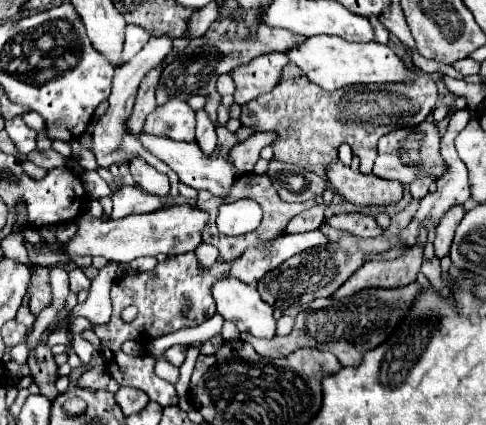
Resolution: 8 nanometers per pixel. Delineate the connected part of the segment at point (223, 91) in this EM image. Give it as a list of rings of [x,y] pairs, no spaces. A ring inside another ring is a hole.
[[[222,74],[216,82],[216,90],[220,96],[226,96],[226,94],[234,94],[234,82],[228,74]]]

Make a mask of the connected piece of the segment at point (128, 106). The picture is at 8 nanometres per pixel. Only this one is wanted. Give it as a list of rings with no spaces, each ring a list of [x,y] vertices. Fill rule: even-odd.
[[[152,36],[150,42],[144,46],[144,50],[140,50],[140,54],[136,54],[136,56],[134,56],[130,62],[126,62],[124,66],[116,68],[112,94],[110,94],[110,98],[108,98],[110,108],[108,108],[108,112],[96,122],[94,132],[92,132],[92,154],[96,156],[98,166],[102,166],[102,168],[110,168],[110,164],[118,164],[118,166],[120,166],[120,164],[128,164],[128,162],[135,157],[144,159],[159,172],[168,176],[171,184],[169,195],[173,199],[176,199],[179,197],[178,185],[180,183],[177,174],[168,165],[148,152],[148,150],[142,148],[142,146],[140,146],[140,140],[138,140],[136,136],[128,134],[128,130],[124,128],[124,122],[126,122],[126,118],[128,118],[130,112],[132,112],[134,98],[136,98],[136,90],[138,90],[140,82],[146,78],[146,74],[148,74],[150,70],[154,70],[154,68],[172,52],[172,46],[174,46],[174,38],[170,38],[170,36]]]

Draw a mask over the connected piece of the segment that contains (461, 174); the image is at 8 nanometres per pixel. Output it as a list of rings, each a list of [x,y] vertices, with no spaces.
[[[454,110],[452,116],[450,116],[450,122],[448,122],[448,130],[446,134],[442,136],[442,146],[440,146],[440,156],[444,158],[444,174],[436,180],[436,192],[430,192],[428,196],[422,198],[422,204],[414,216],[414,220],[410,222],[410,226],[406,228],[406,232],[402,234],[402,242],[406,246],[414,246],[416,244],[416,236],[418,236],[418,224],[424,224],[426,228],[430,226],[436,226],[440,222],[440,218],[444,216],[444,212],[448,212],[448,208],[456,206],[456,204],[466,204],[470,200],[470,182],[468,182],[468,170],[464,166],[464,162],[458,158],[456,154],[456,148],[454,148],[454,138],[458,136],[458,132],[466,126],[470,114],[466,110]]]

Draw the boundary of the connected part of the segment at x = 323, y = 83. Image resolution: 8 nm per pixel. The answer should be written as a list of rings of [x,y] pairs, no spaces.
[[[312,36],[286,52],[288,60],[296,64],[314,84],[324,90],[338,90],[350,84],[382,84],[382,82],[410,82],[412,74],[392,48],[376,42],[348,42],[336,36]]]

